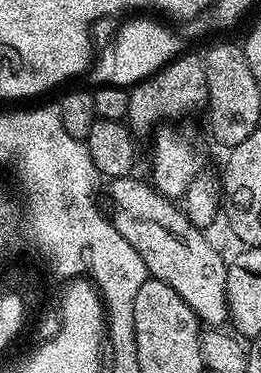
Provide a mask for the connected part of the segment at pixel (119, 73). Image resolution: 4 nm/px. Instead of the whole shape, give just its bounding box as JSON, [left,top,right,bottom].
[88,17,183,88]

